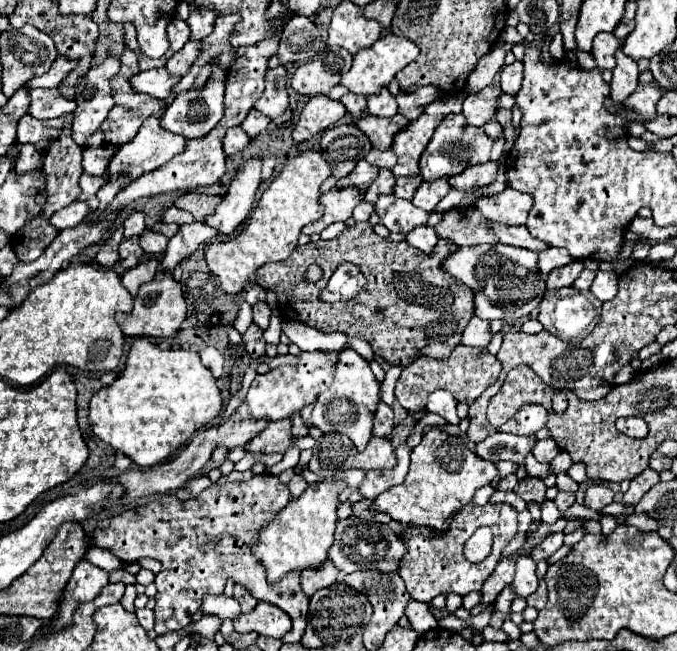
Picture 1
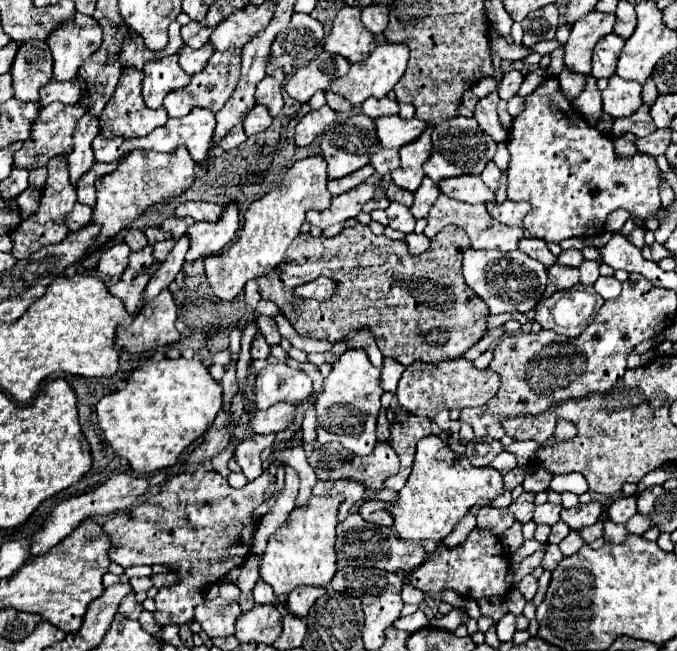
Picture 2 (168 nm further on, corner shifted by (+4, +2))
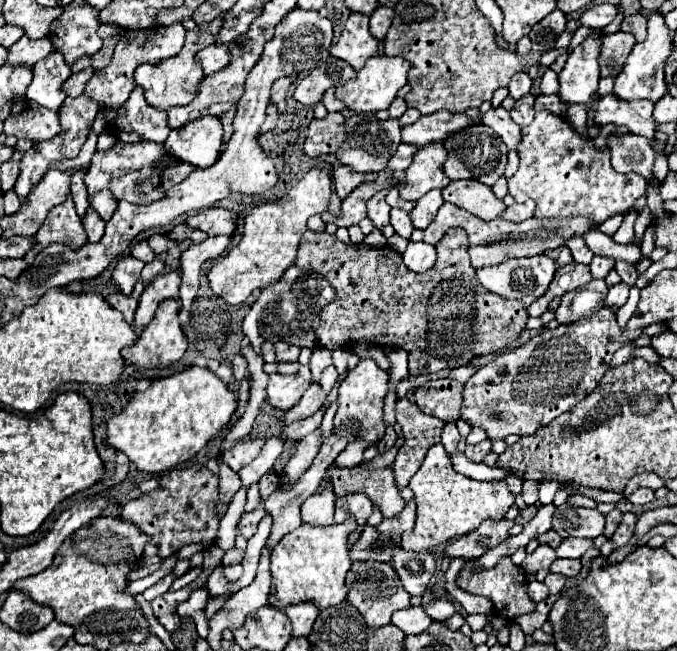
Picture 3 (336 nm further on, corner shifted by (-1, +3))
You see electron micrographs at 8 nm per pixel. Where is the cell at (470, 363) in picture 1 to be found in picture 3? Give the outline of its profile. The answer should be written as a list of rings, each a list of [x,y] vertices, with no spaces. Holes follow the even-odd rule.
[[[450,378],[428,380],[414,390],[414,400],[424,414],[432,414],[444,422],[458,420],[462,408],[464,384]]]

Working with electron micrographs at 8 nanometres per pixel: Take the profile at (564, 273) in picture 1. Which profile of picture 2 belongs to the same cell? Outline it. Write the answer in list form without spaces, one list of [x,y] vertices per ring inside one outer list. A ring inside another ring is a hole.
[[[555,263],[547,271],[549,271],[549,281],[547,281],[547,289],[545,289],[543,297],[551,297],[553,293],[557,293],[561,289],[571,289],[573,285],[579,283],[579,269],[575,269],[575,267]]]

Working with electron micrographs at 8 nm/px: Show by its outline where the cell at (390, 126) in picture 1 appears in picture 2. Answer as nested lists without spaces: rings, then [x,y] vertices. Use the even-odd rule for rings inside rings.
[[[399,115],[393,117],[381,117],[375,119],[377,125],[377,135],[381,139],[383,147],[403,147],[415,139],[419,139],[419,135],[427,129],[429,123],[413,117],[413,119],[401,119]]]

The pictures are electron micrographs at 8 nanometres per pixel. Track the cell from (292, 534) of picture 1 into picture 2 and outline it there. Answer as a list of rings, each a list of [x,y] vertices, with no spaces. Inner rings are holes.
[[[331,495],[325,499],[317,499],[309,507],[293,509],[287,523],[279,527],[265,549],[261,561],[261,579],[269,583],[277,597],[289,595],[295,587],[311,585],[311,587],[327,587],[337,571],[337,553],[335,553],[335,527],[337,527],[337,511],[345,501],[343,495]]]

